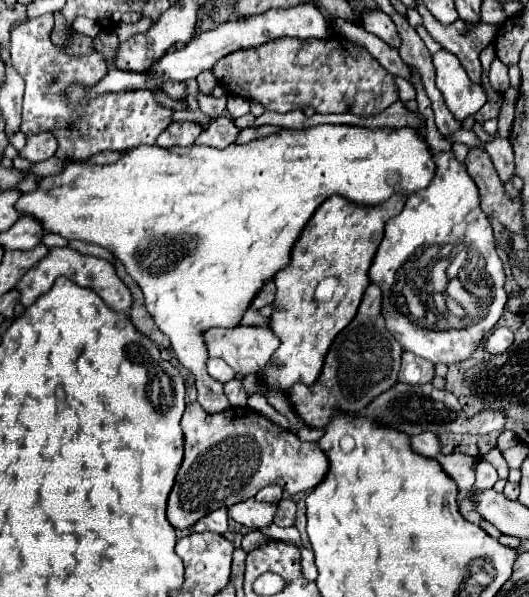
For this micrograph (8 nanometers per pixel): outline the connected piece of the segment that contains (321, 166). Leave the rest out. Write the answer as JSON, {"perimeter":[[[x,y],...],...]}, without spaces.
{"perimeter":[[[319,124],[319,126],[309,126],[309,128],[301,128],[301,130],[293,130],[293,128],[279,128],[279,134],[271,134],[265,138],[255,138],[243,146],[239,144],[231,144],[223,150],[219,148],[209,148],[209,146],[185,146],[185,148],[161,148],[157,144],[153,146],[137,146],[131,148],[121,160],[113,162],[113,164],[105,164],[105,166],[97,166],[97,164],[85,164],[85,162],[71,162],[65,166],[65,170],[61,174],[55,176],[47,176],[39,182],[37,192],[33,194],[23,194],[23,198],[19,198],[17,202],[17,210],[35,216],[43,228],[47,232],[55,232],[61,234],[67,240],[83,240],[83,242],[91,242],[97,246],[107,248],[109,252],[115,254],[117,260],[123,262],[127,274],[139,284],[139,288],[145,294],[145,306],[149,310],[149,314],[153,316],[155,324],[159,326],[159,330],[171,340],[171,348],[177,354],[177,360],[189,368],[195,376],[195,386],[197,389],[197,401],[201,404],[201,408],[209,414],[215,412],[223,412],[229,408],[229,400],[223,394],[223,384],[213,380],[207,370],[205,370],[205,360],[207,360],[207,348],[203,344],[203,332],[211,326],[225,326],[225,328],[233,328],[239,324],[243,312],[247,310],[249,302],[253,300],[255,292],[267,282],[271,280],[271,276],[279,270],[287,266],[289,260],[289,252],[291,246],[295,244],[295,240],[299,238],[299,232],[303,230],[303,226],[307,224],[307,220],[313,216],[313,212],[331,196],[343,196],[349,202],[357,204],[357,206],[375,206],[375,204],[383,204],[387,202],[391,196],[403,196],[409,198],[413,192],[427,188],[427,184],[433,180],[435,176],[435,160],[431,154],[431,148],[427,146],[427,140],[421,136],[421,132],[417,128],[411,126],[401,126],[401,128],[365,128],[365,126],[335,126],[335,124]]]}

